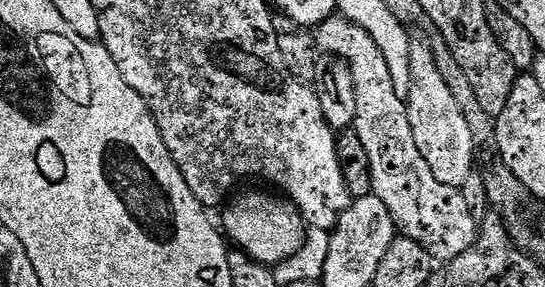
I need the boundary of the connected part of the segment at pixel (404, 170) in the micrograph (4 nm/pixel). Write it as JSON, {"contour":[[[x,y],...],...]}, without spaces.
{"contour":[[[334,16],[316,27],[317,45],[326,55],[336,56],[349,63],[355,76],[355,120],[352,130],[359,136],[363,148],[367,148],[367,156],[371,162],[371,184],[373,194],[387,206],[393,222],[404,237],[415,240],[415,244],[423,244],[423,248],[438,263],[447,264],[456,258],[464,258],[465,253],[477,242],[479,233],[478,219],[471,216],[467,209],[467,200],[463,200],[460,189],[447,184],[439,184],[431,168],[427,168],[427,160],[423,160],[423,152],[419,152],[415,144],[415,136],[411,132],[411,120],[406,99],[395,92],[395,83],[391,81],[391,68],[387,68],[387,60],[383,60],[383,52],[367,31],[351,18]]]}

